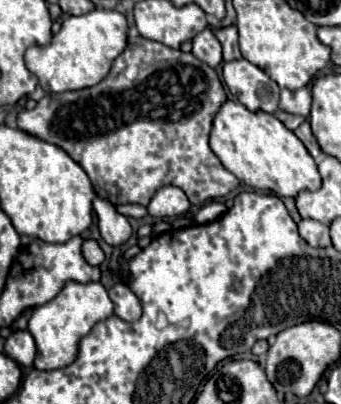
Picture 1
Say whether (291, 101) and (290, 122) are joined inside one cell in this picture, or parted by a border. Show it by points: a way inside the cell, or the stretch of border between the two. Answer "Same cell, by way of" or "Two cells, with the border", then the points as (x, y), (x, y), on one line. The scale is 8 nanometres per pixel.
Two cells, with the border (278, 109), (283, 110), (283, 112), (288, 112), (289, 114), (302, 116), (306, 119)

